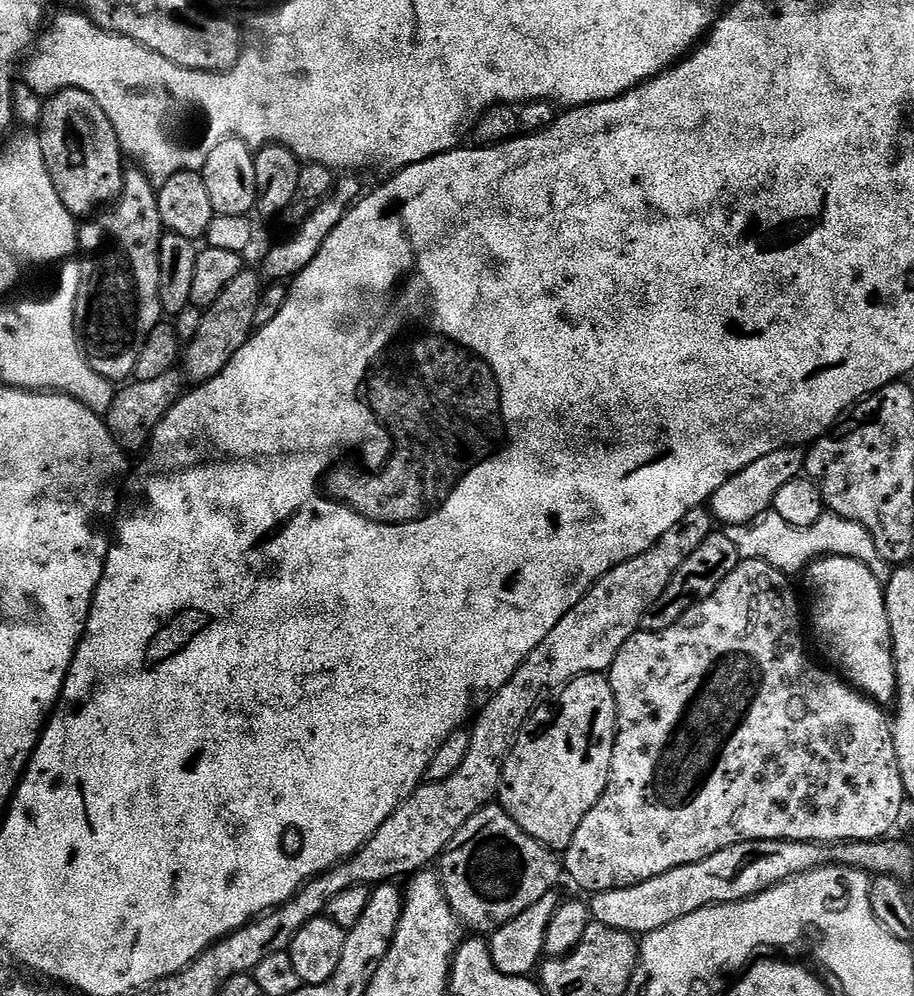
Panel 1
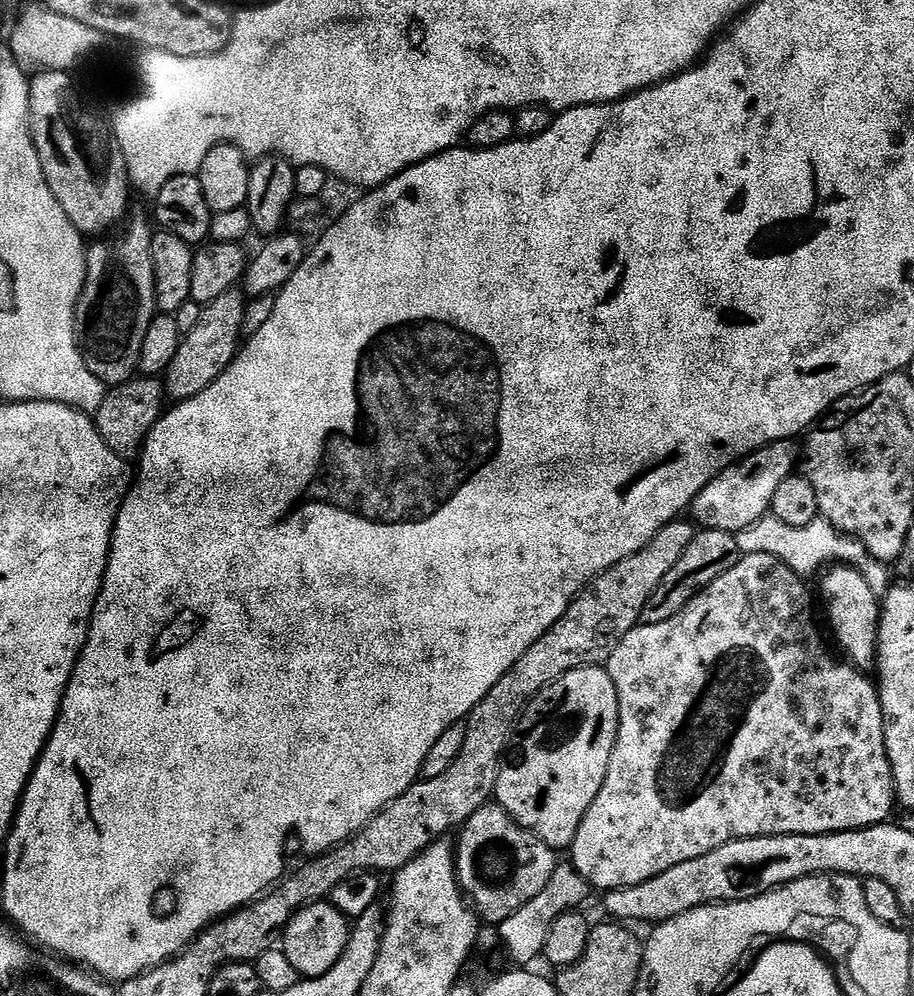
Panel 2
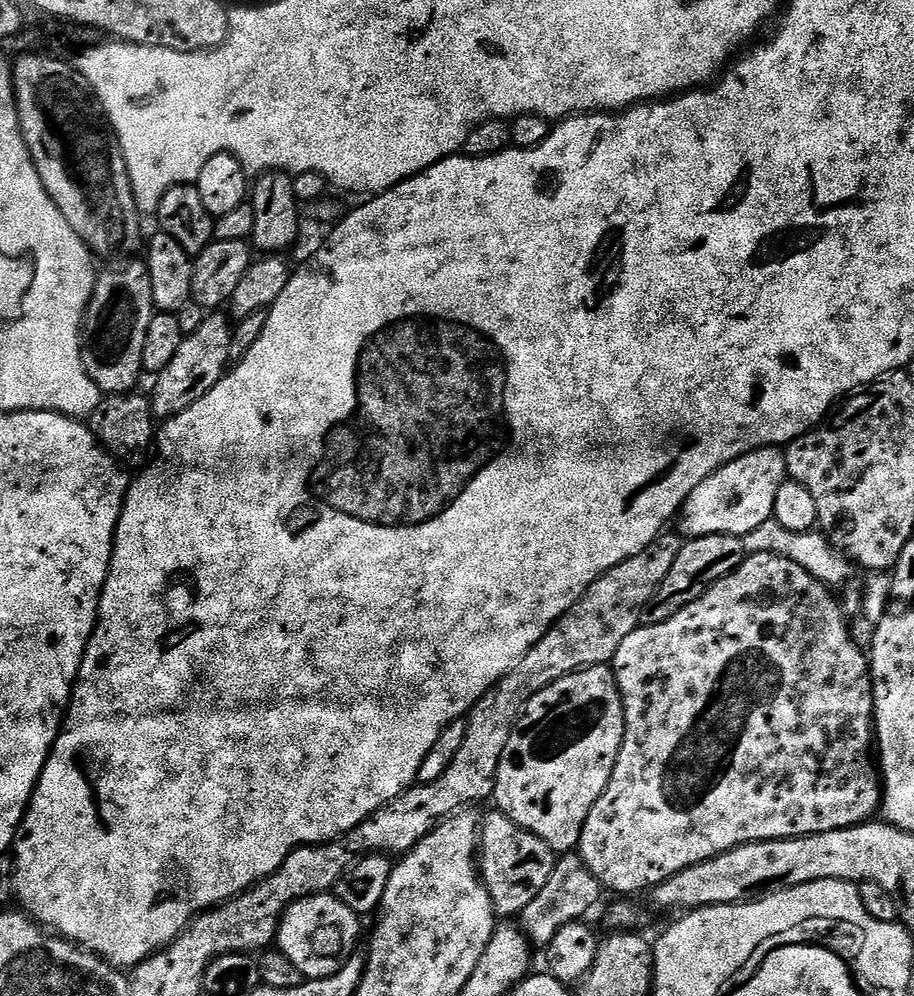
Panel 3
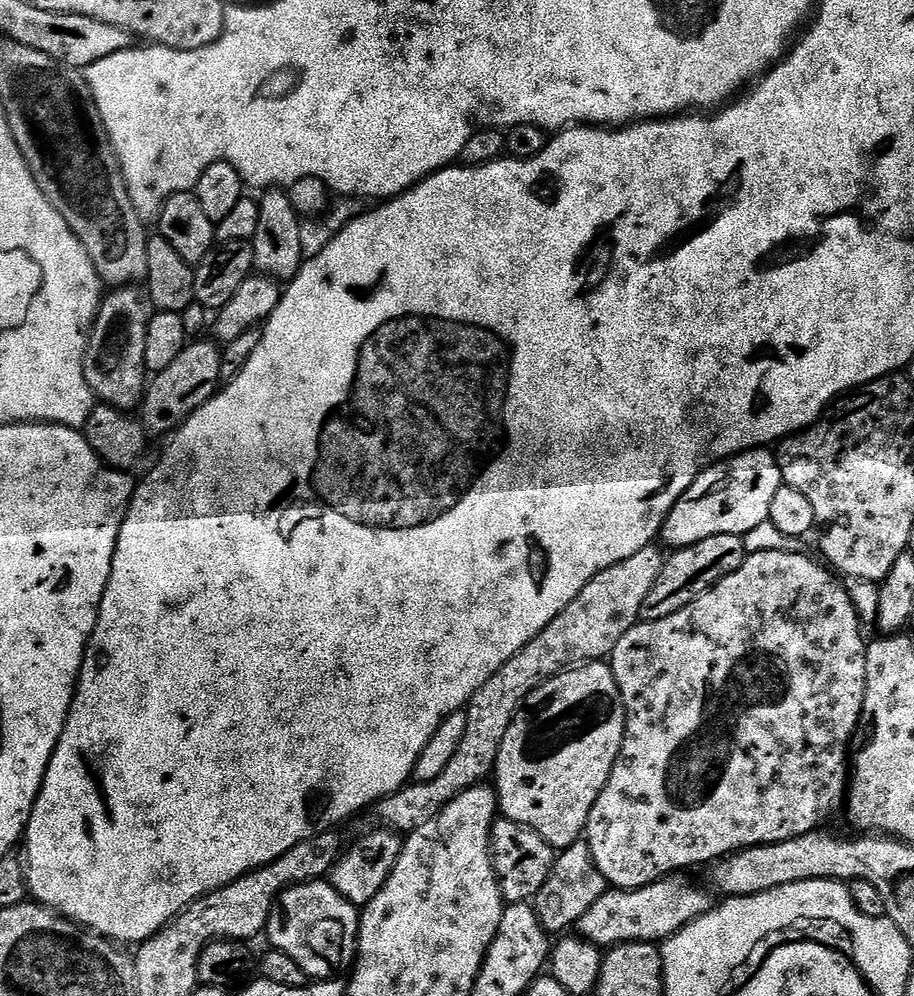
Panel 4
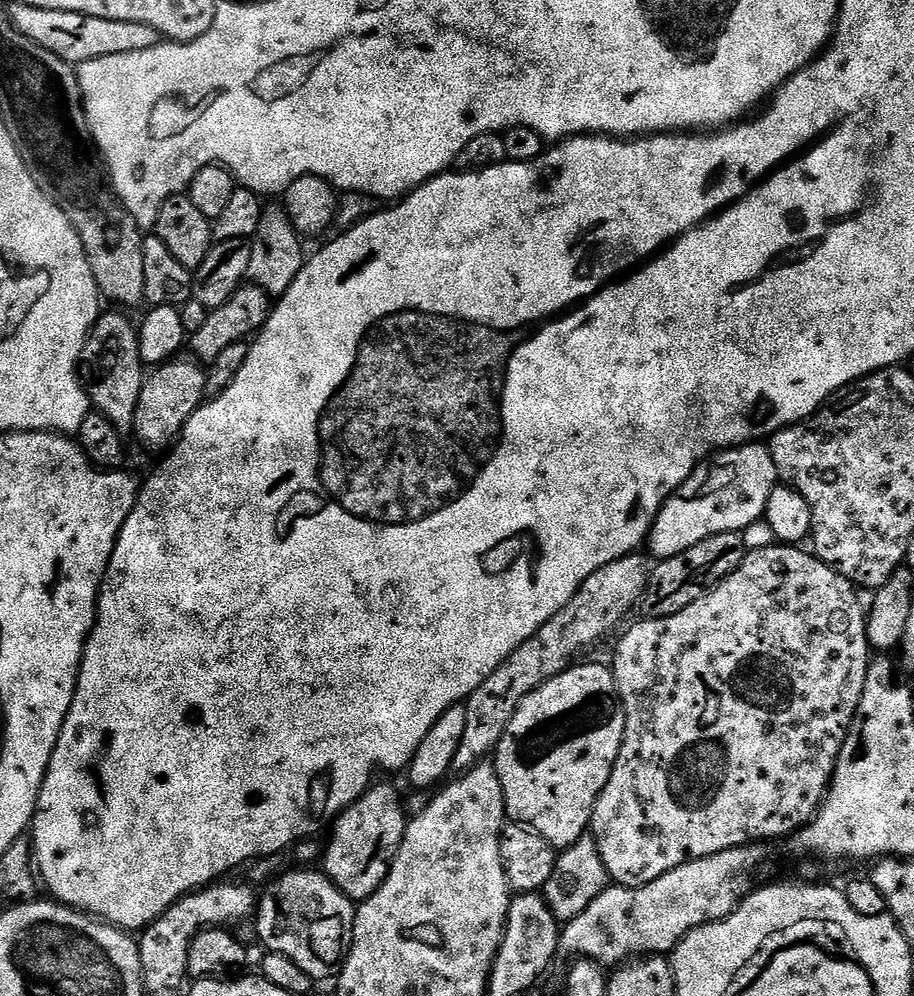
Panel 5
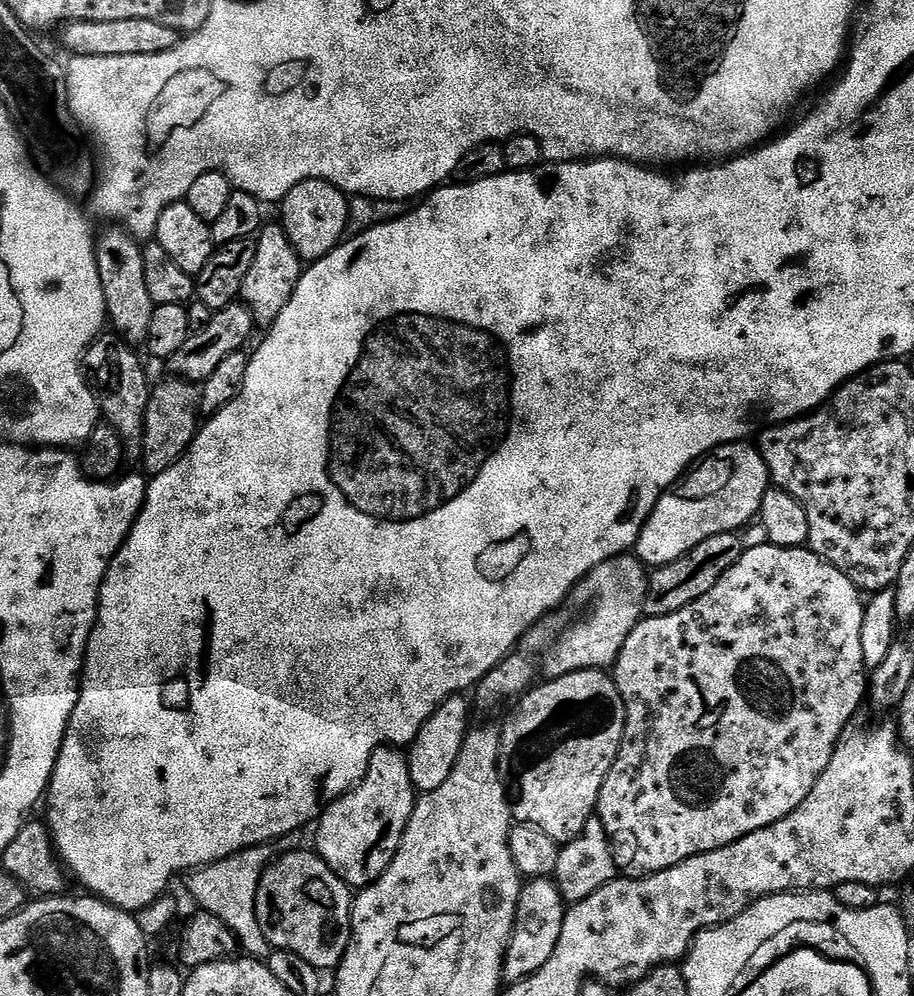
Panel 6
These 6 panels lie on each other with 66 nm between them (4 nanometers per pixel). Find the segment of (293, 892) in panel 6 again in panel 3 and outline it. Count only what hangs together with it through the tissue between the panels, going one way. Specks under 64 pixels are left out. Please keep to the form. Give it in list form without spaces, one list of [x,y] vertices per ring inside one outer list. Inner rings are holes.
[[[334,894],[307,896],[289,904],[280,920],[275,943],[278,951],[286,954],[305,978],[321,980],[338,974],[342,966],[357,951],[356,939],[360,936],[361,917],[346,906]]]

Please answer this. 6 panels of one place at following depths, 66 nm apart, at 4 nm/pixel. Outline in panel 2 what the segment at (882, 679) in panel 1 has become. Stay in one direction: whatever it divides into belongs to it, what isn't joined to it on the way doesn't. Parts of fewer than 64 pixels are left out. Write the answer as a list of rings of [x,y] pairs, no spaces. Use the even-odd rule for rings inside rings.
[[[832,566],[823,573],[823,576],[820,592],[824,595],[825,606],[828,607],[828,624],[832,627],[837,642],[840,643],[839,651],[861,670],[867,669],[867,664],[868,667],[875,665],[881,601],[874,594],[874,590],[866,586],[866,578],[862,578],[858,570]]]

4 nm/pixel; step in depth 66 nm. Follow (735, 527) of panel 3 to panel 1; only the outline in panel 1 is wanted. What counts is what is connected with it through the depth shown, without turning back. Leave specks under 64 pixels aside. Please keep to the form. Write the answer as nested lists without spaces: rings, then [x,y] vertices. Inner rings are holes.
[[[789,446],[782,450],[774,450],[774,454],[766,454],[758,458],[758,462],[750,462],[746,470],[734,474],[718,489],[711,498],[710,511],[717,521],[724,526],[733,524],[748,524],[757,520],[763,512],[771,509],[774,494],[786,486],[786,482],[797,479],[804,472],[804,458],[806,452],[803,447]]]

